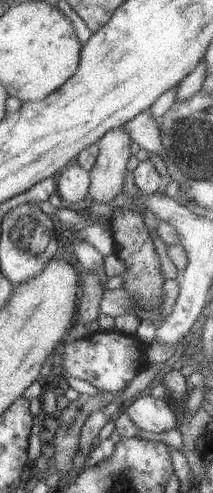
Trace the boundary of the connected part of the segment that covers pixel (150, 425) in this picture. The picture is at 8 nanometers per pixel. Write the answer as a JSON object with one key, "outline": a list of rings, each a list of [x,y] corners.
{"outline":[[[150,394],[137,397],[125,409],[125,413],[135,423],[141,434],[146,431],[161,433],[161,431],[180,428],[182,425],[171,411],[169,402]]]}

